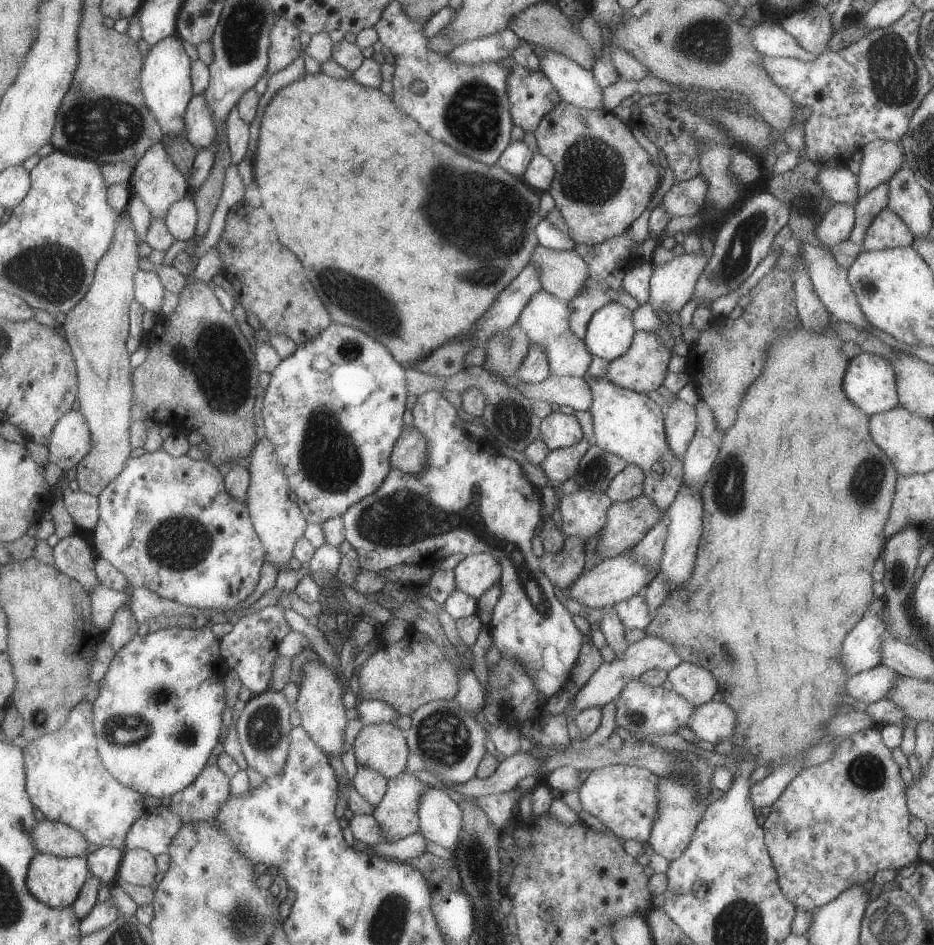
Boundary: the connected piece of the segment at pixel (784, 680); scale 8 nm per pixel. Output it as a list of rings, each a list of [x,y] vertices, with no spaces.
[[[830,319],[829,324],[823,327],[820,331],[806,330],[799,322],[799,325],[793,327],[791,332],[781,331],[778,336],[768,344],[766,347],[766,356],[761,374],[759,374],[759,378],[755,378],[755,380],[752,381],[753,384],[749,385],[747,390],[745,390],[743,400],[741,400],[741,404],[739,404],[739,408],[737,408],[737,420],[735,420],[735,424],[733,424],[733,426],[729,429],[723,429],[721,445],[719,446],[717,457],[715,458],[715,461],[706,476],[706,482],[700,491],[700,500],[703,503],[702,532],[696,551],[694,561],[695,565],[693,566],[691,577],[680,587],[680,589],[669,592],[668,596],[665,600],[663,600],[663,603],[653,612],[651,621],[643,630],[646,635],[661,638],[661,640],[665,643],[668,643],[671,647],[675,648],[682,662],[695,664],[696,666],[705,668],[705,670],[713,676],[713,679],[718,685],[718,692],[723,696],[724,704],[727,704],[727,706],[731,708],[731,711],[736,717],[735,729],[729,740],[735,745],[735,748],[737,748],[737,751],[741,754],[743,759],[751,757],[757,767],[765,765],[769,767],[769,770],[771,771],[776,767],[779,767],[784,761],[796,758],[801,752],[809,749],[809,746],[815,745],[818,742],[823,742],[824,735],[822,734],[822,728],[824,727],[824,723],[839,714],[838,705],[841,704],[841,702],[838,702],[838,696],[844,692],[844,683],[849,678],[849,676],[843,671],[842,665],[840,664],[841,644],[845,639],[845,636],[855,627],[855,624],[859,622],[859,620],[866,614],[869,606],[876,600],[876,597],[872,592],[872,585],[874,582],[871,582],[872,579],[871,576],[869,576],[869,572],[871,572],[871,566],[873,566],[875,560],[882,554],[885,542],[885,538],[882,536],[882,531],[891,509],[892,499],[896,488],[896,471],[893,469],[893,466],[887,459],[887,456],[885,456],[885,454],[873,443],[869,433],[868,417],[862,411],[859,411],[859,408],[856,408],[844,394],[842,386],[843,376],[845,370],[847,369],[849,359],[846,358],[846,355],[842,351],[842,344],[843,342],[837,337],[836,331],[834,330],[832,319]]]

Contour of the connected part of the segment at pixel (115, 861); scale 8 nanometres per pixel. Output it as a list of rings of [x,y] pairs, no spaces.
[[[99,847],[95,852],[86,854],[84,857],[86,860],[87,871],[89,875],[93,876],[99,883],[111,886],[115,884],[117,880],[117,872],[124,854],[124,850],[112,848],[112,847]]]

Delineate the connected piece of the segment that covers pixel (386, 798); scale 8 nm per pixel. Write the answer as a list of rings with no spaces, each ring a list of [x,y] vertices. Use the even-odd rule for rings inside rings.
[[[409,770],[386,780],[386,792],[372,813],[379,824],[384,842],[393,843],[418,833],[417,810],[427,788]]]

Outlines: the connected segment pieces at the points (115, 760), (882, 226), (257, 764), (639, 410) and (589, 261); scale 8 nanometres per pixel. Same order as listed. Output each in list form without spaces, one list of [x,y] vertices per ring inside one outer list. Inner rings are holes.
[[[209,624],[202,628],[197,628],[197,630],[168,627],[151,632],[146,636],[140,636],[136,633],[131,640],[119,648],[118,652],[115,652],[104,673],[103,679],[99,683],[99,694],[97,694],[97,698],[90,704],[92,707],[92,728],[94,729],[96,739],[96,752],[106,772],[115,781],[136,791],[141,797],[151,796],[161,800],[165,797],[171,797],[173,794],[189,786],[206,766],[207,759],[211,756],[211,753],[219,750],[217,739],[219,728],[221,728],[222,724],[221,713],[223,708],[226,707],[223,680],[227,672],[227,665],[219,653],[219,642],[220,640],[217,640],[213,632],[210,631]]]
[[[885,208],[876,214],[865,232],[861,248],[864,251],[881,251],[896,247],[911,247],[913,238],[907,226]]]
[[[267,690],[262,694],[251,696],[234,722],[237,730],[240,752],[247,766],[259,772],[262,777],[279,775],[283,769],[288,754],[288,733],[292,730],[289,723],[291,707],[283,697],[282,692]]]
[[[588,372],[583,376],[592,395],[588,409],[593,420],[591,442],[601,451],[617,456],[625,464],[633,464],[642,473],[642,496],[659,511],[665,511],[682,488],[682,463],[667,445],[664,432],[664,414],[645,393],[635,393],[610,384],[605,376],[594,378]]]
[[[623,232],[617,237],[591,247],[581,244],[574,246],[574,252],[581,256],[590,271],[590,276],[586,279],[586,284],[582,287],[579,295],[566,304],[569,310],[568,328],[575,337],[581,340],[584,338],[591,316],[606,303],[610,303],[614,292],[622,287],[623,276],[633,263],[631,261],[633,259],[633,250],[637,245],[630,240],[627,232]]]

